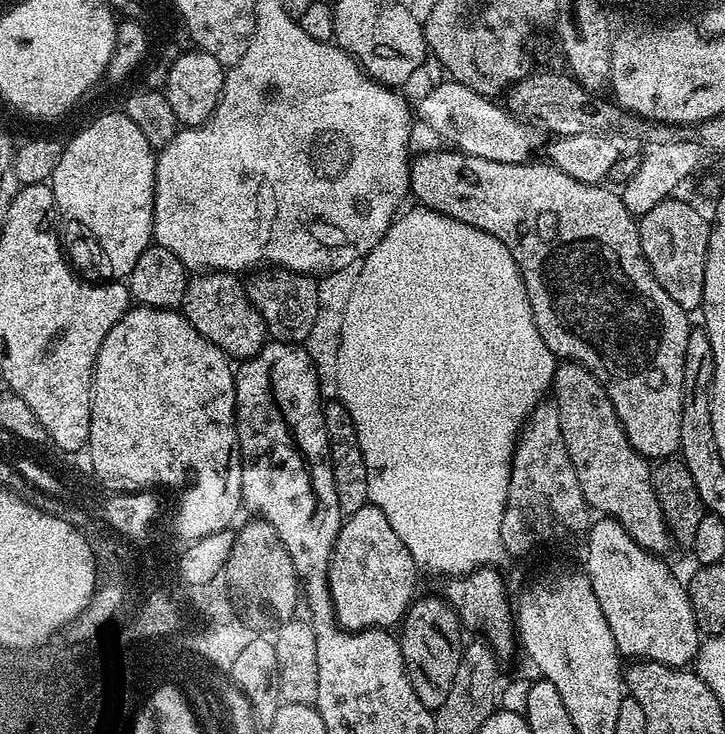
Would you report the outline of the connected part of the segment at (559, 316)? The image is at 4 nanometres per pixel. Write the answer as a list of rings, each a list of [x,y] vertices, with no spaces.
[[[457,150],[448,152],[424,152],[420,157],[411,161],[408,169],[408,186],[410,196],[417,205],[433,208],[444,216],[454,218],[458,222],[466,222],[466,226],[474,226],[502,242],[506,250],[514,258],[514,262],[520,268],[520,276],[524,279],[524,285],[530,298],[530,306],[534,314],[534,322],[538,334],[542,334],[542,342],[550,349],[553,356],[567,358],[572,362],[583,364],[590,374],[604,389],[618,414],[620,424],[624,428],[626,438],[638,455],[652,462],[659,462],[665,458],[672,458],[678,452],[678,421],[680,419],[680,407],[682,406],[682,366],[686,358],[686,338],[690,331],[689,313],[685,312],[681,305],[659,285],[658,278],[651,270],[650,262],[643,254],[642,242],[639,240],[639,223],[637,217],[626,210],[624,201],[619,191],[599,183],[584,184],[580,180],[570,178],[570,174],[560,171],[555,164],[543,162],[525,162],[523,164],[507,164],[506,162],[487,161],[486,158],[468,156]]]

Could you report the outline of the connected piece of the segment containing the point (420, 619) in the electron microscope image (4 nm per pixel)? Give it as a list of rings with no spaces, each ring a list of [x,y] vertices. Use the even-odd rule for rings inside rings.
[[[432,596],[413,599],[408,611],[398,628],[398,639],[402,650],[402,662],[408,675],[408,682],[418,702],[429,710],[442,706],[446,694],[454,682],[455,671],[458,670],[461,658],[461,645],[456,645],[448,624],[458,619],[458,613],[447,599],[435,600]],[[400,631],[400,632],[399,632]]]

